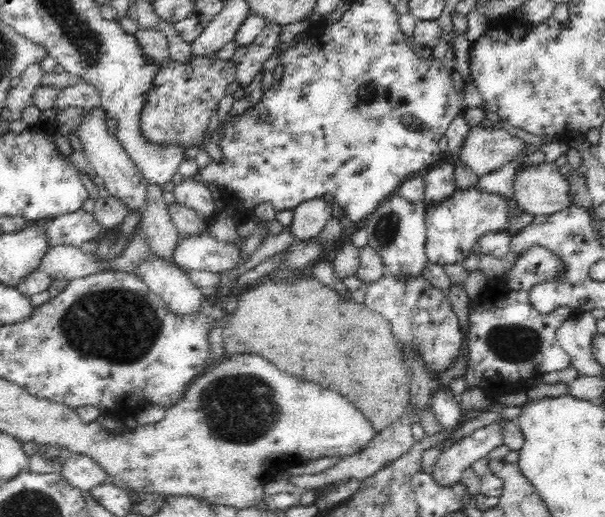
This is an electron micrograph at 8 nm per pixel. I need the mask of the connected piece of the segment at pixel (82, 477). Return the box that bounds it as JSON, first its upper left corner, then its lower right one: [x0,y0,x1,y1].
[61,453,108,494]

